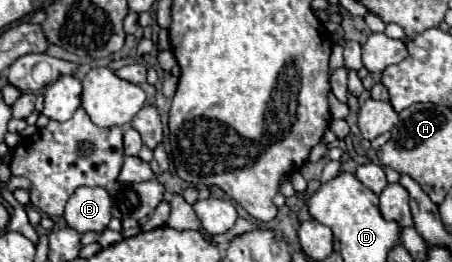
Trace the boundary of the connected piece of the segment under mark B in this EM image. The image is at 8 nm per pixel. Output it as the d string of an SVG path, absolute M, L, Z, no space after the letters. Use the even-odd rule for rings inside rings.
M81 186L77 188L77 192L69 198L67 206L65 206L65 222L69 228L85 234L89 230L93 232L101 232L107 228L109 220L111 220L111 198L107 194L105 188L89 188L89 186Z

